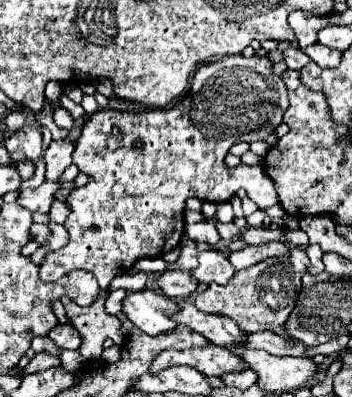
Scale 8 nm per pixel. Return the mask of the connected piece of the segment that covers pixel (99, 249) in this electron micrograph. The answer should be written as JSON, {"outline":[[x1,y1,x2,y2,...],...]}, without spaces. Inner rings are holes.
{"outline":[[231,55,199,67,191,81,191,89,183,99,173,103,171,109,167,107,143,113,119,113,113,109,99,109,89,117,89,121,83,125,79,139,75,141,73,163,79,167,79,171,91,175,91,181,85,187,75,189,67,199,71,207,71,215,65,221,65,227,69,231,69,243,59,251,51,251,39,267,39,277,43,281,59,281,71,269,91,271,99,281,101,293,91,307,79,307,73,299,61,297,71,325,81,335,79,353,85,357,85,361,101,357,105,339,113,339,119,347,123,345,125,337,121,333,119,319,105,311,109,283,113,277,127,273,135,261,143,257,161,257,179,245,183,237,183,207,187,197,199,197,201,201,211,203,225,203,239,189,245,189,249,199,255,201,259,207,267,209,271,205,277,205,277,191,263,166,240,163,237,167,228,168,223,163,223,157,227,155,231,145,239,141,253,143,263,141,267,135,271,135,275,127,283,121,287,107,287,87,283,79,273,73,273,63,267,57],[137,141,143,143,141,149,135,147]]}

